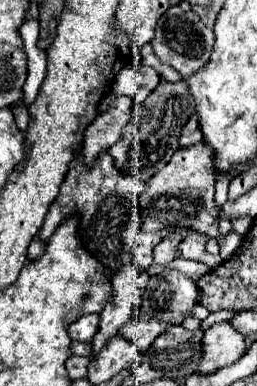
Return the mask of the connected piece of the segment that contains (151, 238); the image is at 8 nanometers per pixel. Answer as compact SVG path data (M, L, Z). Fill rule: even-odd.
M141 230L137 240L135 240L135 246L131 248L131 256L133 256L133 262L139 266L139 268L147 268L153 264L153 246L159 244L161 240L161 234L159 232L145 232Z

